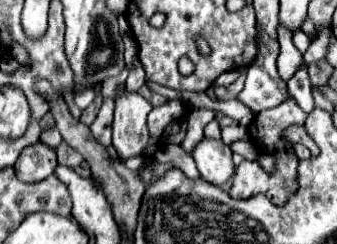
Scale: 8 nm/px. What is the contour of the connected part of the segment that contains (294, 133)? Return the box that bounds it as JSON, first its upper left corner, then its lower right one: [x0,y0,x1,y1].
[285,126,320,156]

